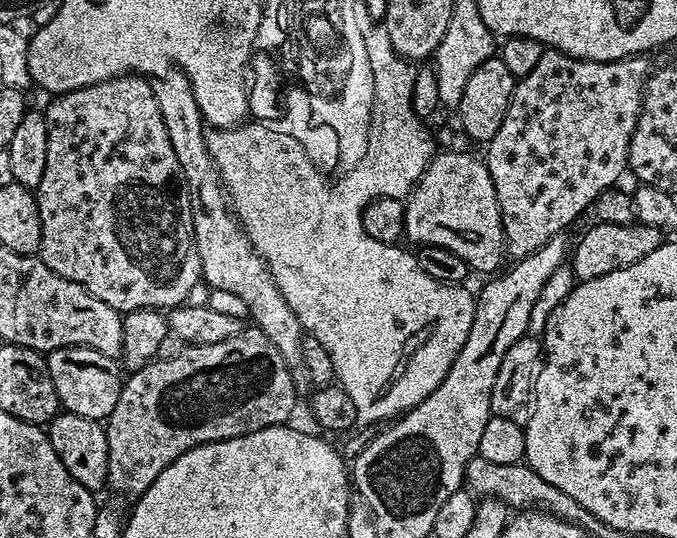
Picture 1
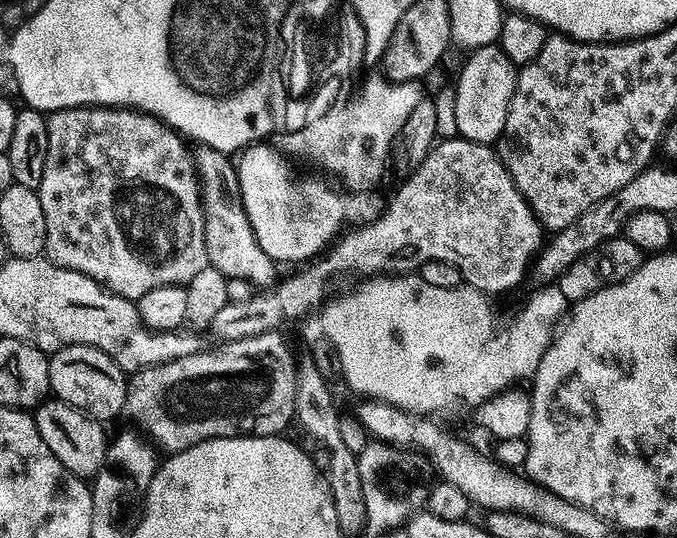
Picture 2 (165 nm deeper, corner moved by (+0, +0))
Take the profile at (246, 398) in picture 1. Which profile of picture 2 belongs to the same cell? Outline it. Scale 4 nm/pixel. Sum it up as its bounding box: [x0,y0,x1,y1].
[127,330,298,454]

